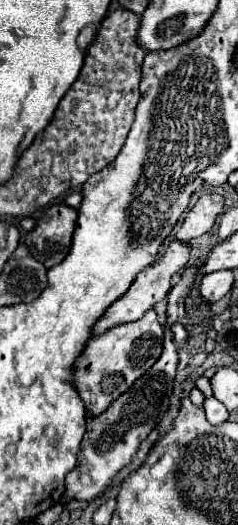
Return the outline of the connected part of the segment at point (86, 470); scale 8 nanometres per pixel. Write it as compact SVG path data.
M195 263L189 269L185 269L179 283L167 295L167 321L163 325L165 339L163 339L161 357L155 361L155 365L143 377L139 377L131 385L131 389L127 389L119 399L115 399L99 417L89 419L85 437L81 441L81 453L79 453L77 467L67 475L65 497L77 499L77 501L89 501L95 495L103 493L111 485L113 477L133 461L141 441L147 439L147 435L157 427L159 419L169 409L169 397L173 393L173 381L175 381L175 373L177 373L177 365L179 365L179 357L177 357L179 353L177 353L177 347L173 341L171 325L185 319L185 301L189 297L189 291L197 283L199 267L201 267L201 263Z

